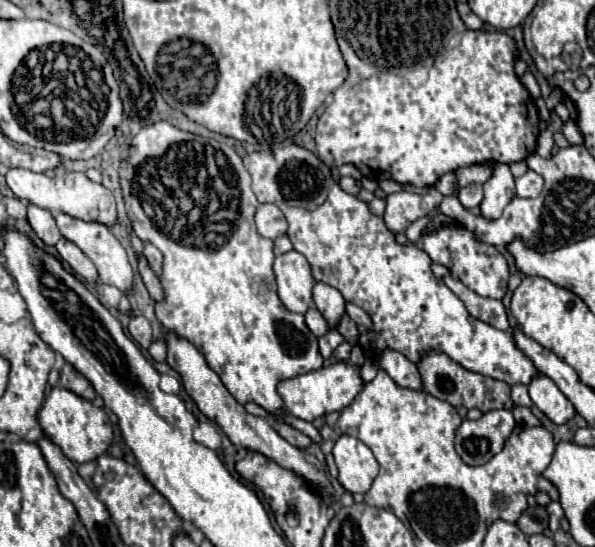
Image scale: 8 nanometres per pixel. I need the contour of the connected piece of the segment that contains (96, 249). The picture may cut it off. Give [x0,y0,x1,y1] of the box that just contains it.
[54,213,132,293]

